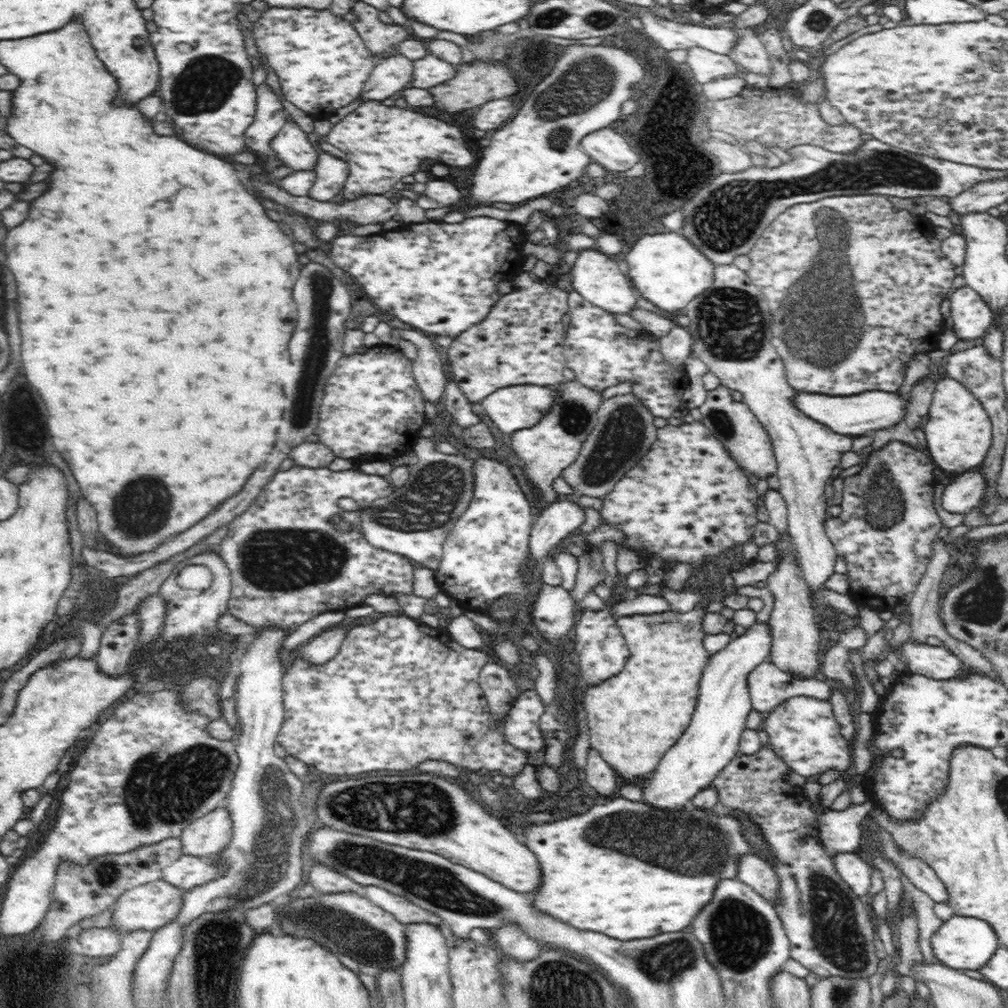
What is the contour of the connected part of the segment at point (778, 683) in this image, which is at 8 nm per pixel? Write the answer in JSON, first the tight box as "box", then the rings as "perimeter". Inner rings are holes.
{"box":[748,660,832,713],"perimeter":[[[767,660],[756,666],[748,676],[748,690],[751,705],[756,712],[768,713],[776,705],[796,695],[812,698],[828,698],[832,689],[818,678],[799,680],[782,672]]]}

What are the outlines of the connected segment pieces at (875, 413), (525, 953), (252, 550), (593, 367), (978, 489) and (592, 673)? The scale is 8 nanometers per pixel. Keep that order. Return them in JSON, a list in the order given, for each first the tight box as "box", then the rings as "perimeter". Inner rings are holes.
[{"box":[793,390,908,438],"perimeter":[[[869,390],[852,397],[798,393],[793,398],[793,406],[800,411],[800,414],[804,414],[804,416],[811,418],[812,421],[827,426],[832,432],[854,438],[866,435],[866,432],[884,430],[884,428],[892,428],[894,424],[898,424],[905,417],[904,414],[908,412],[908,398],[900,396],[896,392],[884,392],[881,390]]]},{"box":[494,924,540,960],"perimeter":[[[506,924],[500,930],[494,930],[494,945],[502,955],[515,960],[534,960],[540,956],[540,946],[525,936],[517,926]]]},{"box":[216,466,416,632],"perimeter":[[[294,466],[286,472],[278,471],[264,486],[256,500],[246,512],[236,516],[227,525],[229,533],[222,539],[216,550],[225,562],[231,576],[231,599],[228,613],[237,620],[255,629],[275,626],[294,632],[301,624],[328,611],[343,611],[364,603],[370,594],[400,597],[400,594],[413,594],[414,570],[416,565],[404,555],[392,553],[372,546],[360,529],[361,512],[372,504],[388,496],[393,486],[387,478],[364,474],[358,468],[332,472],[329,468]],[[340,498],[352,498],[358,503],[358,510],[345,511],[338,506]],[[341,516],[352,524],[352,532],[334,527],[332,518]]]},{"box":[563,291,684,418],"perimeter":[[[578,291],[568,293],[568,302],[570,314],[570,322],[568,330],[565,331],[565,344],[563,353],[565,354],[567,368],[572,369],[576,373],[576,380],[587,386],[590,390],[602,392],[609,386],[616,386],[620,382],[632,382],[632,394],[638,396],[643,404],[652,412],[656,418],[670,418],[674,412],[684,407],[684,402],[678,400],[680,390],[680,378],[684,376],[682,367],[671,368],[670,365],[663,360],[660,342],[651,342],[653,338],[649,338],[644,330],[634,331],[620,325],[616,321],[616,317],[612,313],[588,302]]]},{"box":[939,472,988,514],"perimeter":[[[980,472],[960,474],[950,484],[940,487],[939,503],[944,510],[966,514],[984,499],[988,481]]]},{"box":[572,610,629,686],"perimeter":[[[598,610],[582,611],[575,621],[576,628],[572,630],[574,650],[579,657],[578,671],[582,672],[582,680],[587,686],[596,686],[620,674],[628,662],[629,650],[617,620],[609,610]]]}]

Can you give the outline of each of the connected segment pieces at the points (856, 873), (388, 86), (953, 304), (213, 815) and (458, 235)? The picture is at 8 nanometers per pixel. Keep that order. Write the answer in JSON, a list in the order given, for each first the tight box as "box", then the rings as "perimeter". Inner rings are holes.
[{"box":[834,850,872,898],"perimeter":[[[858,850],[838,854],[834,859],[836,873],[856,897],[863,898],[871,888],[872,866]]]},{"box":[360,53,413,102],"perimeter":[[[394,53],[380,58],[372,69],[370,78],[365,82],[360,98],[363,102],[372,99],[383,101],[397,96],[411,80],[413,61],[401,53]]]},{"box":[949,285,992,341],"perimeter":[[[968,285],[953,289],[949,294],[953,331],[962,341],[980,338],[992,323],[992,309],[982,295]]]},{"box":[180,807,232,857],"perimeter":[[[216,807],[194,820],[180,837],[184,856],[215,857],[222,853],[232,839],[231,813],[226,807]]]},{"box":[330,216,530,338],"perimeter":[[[476,216],[472,218],[465,218],[462,222],[452,224],[452,223],[445,223],[444,221],[434,221],[429,220],[425,223],[410,223],[401,226],[399,229],[386,231],[386,232],[379,232],[376,235],[369,235],[369,236],[356,236],[356,235],[342,235],[333,238],[330,241],[330,256],[334,261],[336,266],[342,268],[347,273],[347,278],[356,279],[356,282],[362,288],[364,288],[364,292],[370,296],[372,302],[382,308],[382,310],[386,310],[390,314],[394,314],[398,320],[405,322],[406,324],[410,324],[413,328],[416,328],[418,331],[422,331],[424,334],[428,334],[430,336],[438,337],[438,336],[446,336],[458,338],[462,332],[468,330],[468,327],[479,323],[487,314],[488,310],[491,309],[491,306],[496,302],[496,299],[500,298],[500,294],[496,291],[496,285],[499,282],[504,282],[507,280],[512,280],[514,278],[516,271],[520,270],[524,267],[528,267],[530,261],[527,261],[525,257],[520,252],[520,247],[522,244],[518,242],[516,246],[512,244],[512,242],[508,242],[508,240],[516,240],[516,238],[510,238],[510,234],[512,232],[516,232],[514,228],[518,228],[518,232],[522,232],[520,228],[522,226],[516,224],[510,224],[510,228],[506,230],[506,226],[508,226],[508,222],[504,224],[504,222],[498,222],[498,219],[492,220],[492,217],[487,216]]]}]

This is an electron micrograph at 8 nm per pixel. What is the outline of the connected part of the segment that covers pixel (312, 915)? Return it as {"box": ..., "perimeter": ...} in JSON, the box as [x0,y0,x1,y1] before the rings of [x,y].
{"box":[280,892,407,970],"perimeter":[[[355,892],[317,894],[314,898],[288,897],[280,904],[280,928],[284,934],[308,934],[332,952],[354,959],[366,970],[400,969],[407,958],[404,925],[389,912]]]}

